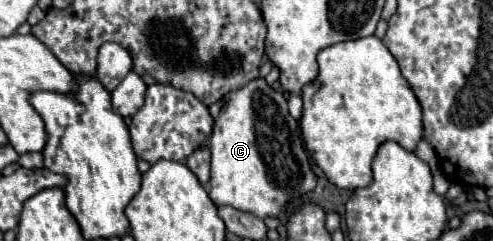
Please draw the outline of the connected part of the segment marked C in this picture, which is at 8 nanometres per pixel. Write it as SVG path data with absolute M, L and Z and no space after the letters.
M255 78L237 92L223 96L223 108L215 118L209 138L211 190L217 206L233 206L259 218L277 216L285 204L315 188L309 156L303 148L299 124L287 112L287 100L265 78Z

